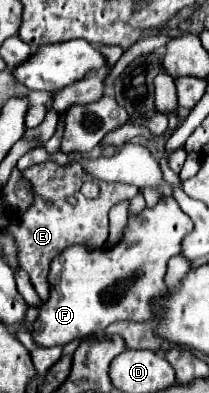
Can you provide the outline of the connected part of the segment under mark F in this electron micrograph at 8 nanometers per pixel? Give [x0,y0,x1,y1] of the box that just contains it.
[16,198,192,346]

